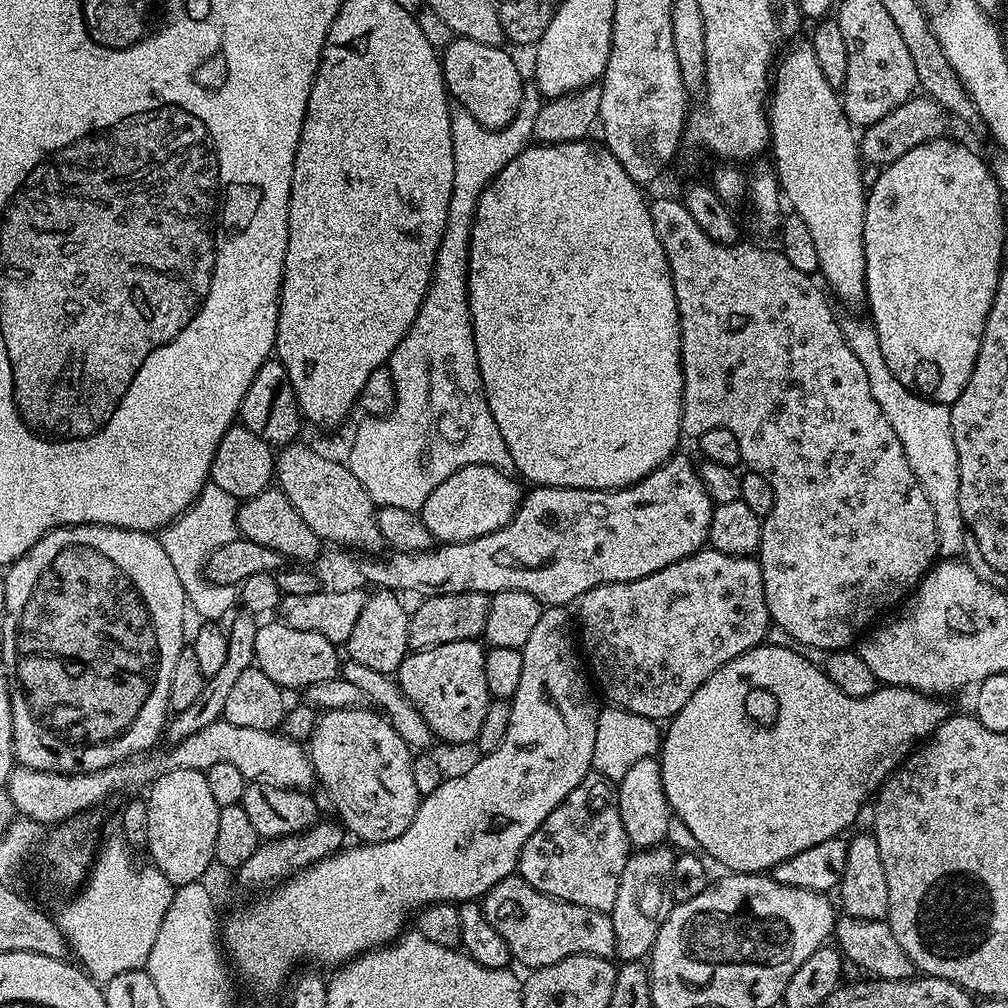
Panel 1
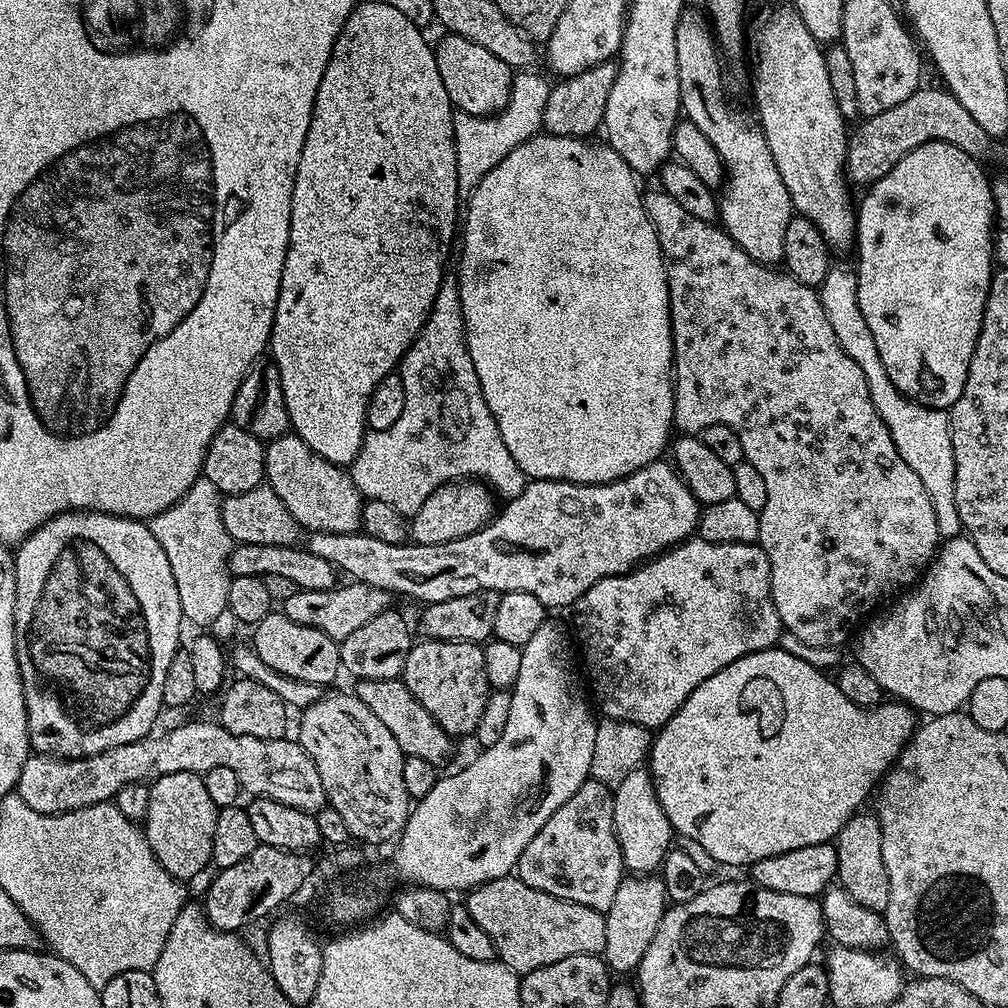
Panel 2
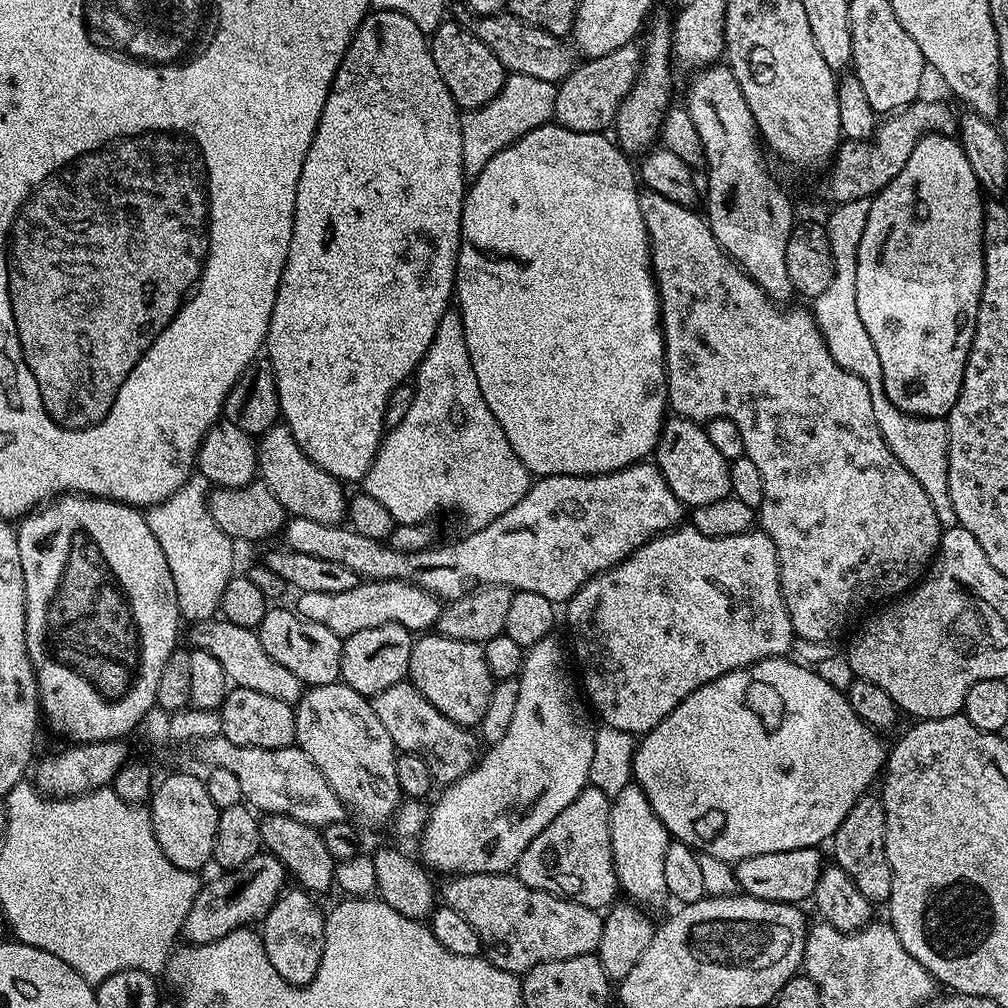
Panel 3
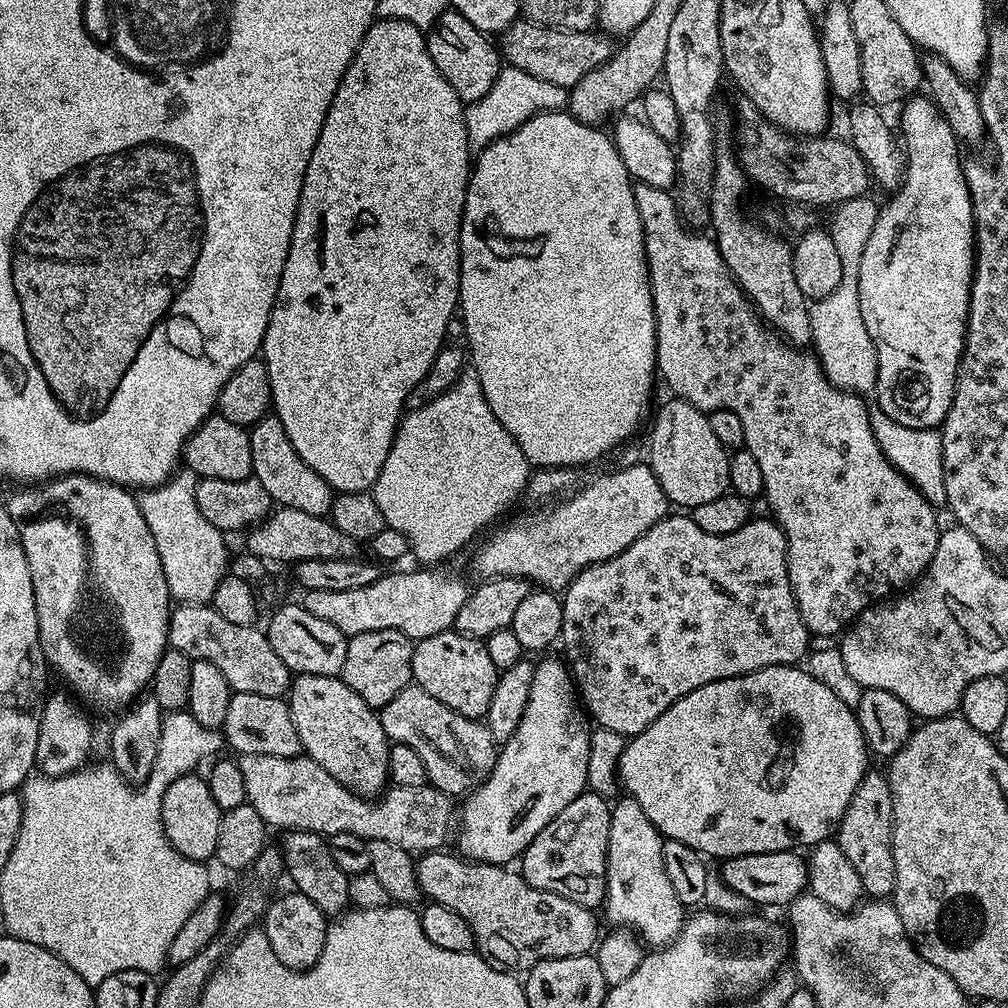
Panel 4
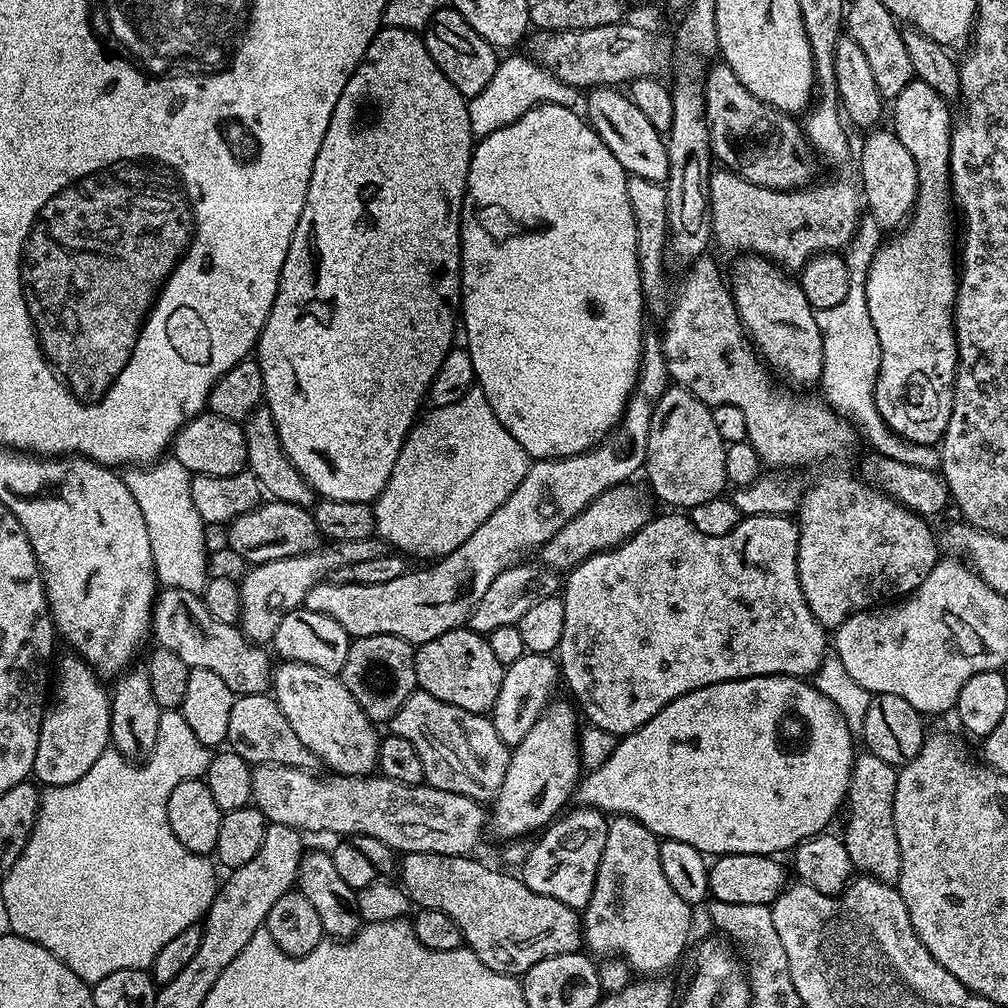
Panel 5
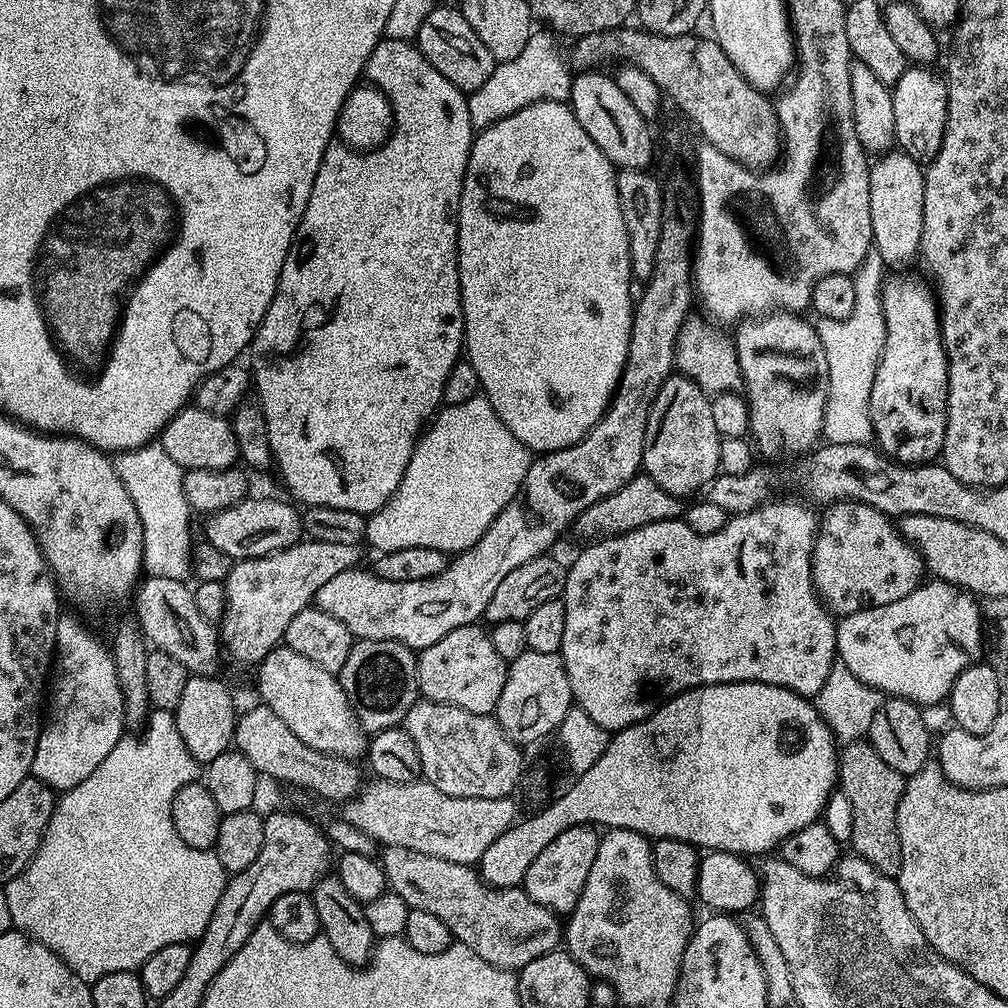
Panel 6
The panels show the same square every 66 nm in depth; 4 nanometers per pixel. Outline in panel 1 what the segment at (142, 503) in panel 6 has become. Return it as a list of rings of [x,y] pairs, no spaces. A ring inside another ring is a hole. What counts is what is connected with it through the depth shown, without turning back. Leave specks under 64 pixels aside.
[[[209,482],[204,485],[196,501],[172,523],[167,524],[158,536],[162,550],[166,550],[174,570],[178,570],[178,582],[182,582],[187,607],[191,611],[193,608],[204,622],[220,622],[220,619],[224,615],[227,617],[238,604],[235,595],[222,594],[220,585],[212,583],[207,575],[202,574],[207,569],[208,560],[214,554],[214,550],[226,546],[226,542],[238,539],[237,507],[238,501],[226,494],[222,486]]]

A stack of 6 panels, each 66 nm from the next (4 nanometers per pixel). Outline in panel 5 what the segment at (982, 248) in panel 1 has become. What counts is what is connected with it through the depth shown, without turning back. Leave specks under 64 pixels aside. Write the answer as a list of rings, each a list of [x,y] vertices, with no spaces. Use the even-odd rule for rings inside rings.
[[[913,79],[906,86],[906,90],[902,90],[902,94],[898,94],[894,103],[890,108],[890,116],[892,112],[892,124],[890,123],[891,131],[895,132],[898,142],[902,142],[902,146],[906,146],[906,150],[910,150],[910,158],[914,158],[914,166],[918,166],[918,194],[916,195],[916,206],[912,209],[911,216],[908,217],[906,223],[895,234],[883,241],[879,250],[874,254],[874,258],[870,262],[870,270],[868,271],[868,277],[866,278],[866,306],[870,306],[870,322],[874,322],[874,334],[878,334],[878,342],[880,343],[880,373],[876,379],[876,405],[878,406],[878,414],[882,414],[882,418],[888,424],[891,432],[896,432],[904,440],[909,440],[915,444],[930,444],[933,446],[939,445],[944,439],[944,431],[946,426],[950,422],[950,414],[952,413],[952,399],[954,398],[954,386],[956,385],[956,325],[954,323],[954,313],[956,310],[956,285],[958,283],[958,256],[954,251],[952,253],[952,212],[954,213],[954,201],[952,199],[952,181],[948,175],[948,159],[950,158],[950,146],[952,145],[952,129],[954,127],[954,115],[950,109],[949,101],[946,101],[940,97],[938,90],[934,90],[934,86],[926,86],[926,82],[922,82],[918,79]]]

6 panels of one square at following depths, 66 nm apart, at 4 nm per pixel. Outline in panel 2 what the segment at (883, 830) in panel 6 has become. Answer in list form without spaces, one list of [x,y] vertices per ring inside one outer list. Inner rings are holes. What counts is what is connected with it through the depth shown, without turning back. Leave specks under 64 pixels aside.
[[[861,810],[852,816],[846,826],[837,834],[834,841],[838,854],[838,877],[839,887],[848,891],[850,898],[862,906],[881,914],[886,910],[886,902],[890,902],[890,878],[886,874],[886,862],[882,862],[882,826],[880,820],[871,811]]]

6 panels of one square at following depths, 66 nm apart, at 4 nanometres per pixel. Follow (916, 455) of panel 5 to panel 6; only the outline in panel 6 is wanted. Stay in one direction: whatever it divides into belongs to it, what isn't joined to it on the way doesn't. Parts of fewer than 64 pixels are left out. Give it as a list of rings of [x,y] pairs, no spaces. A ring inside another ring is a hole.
[[[875,250],[868,252],[852,276],[854,310],[850,318],[819,318],[815,321],[816,333],[818,338],[822,338],[822,346],[826,350],[828,367],[828,397],[822,433],[827,443],[873,443],[872,415],[868,411],[874,374],[886,342],[886,322],[880,297],[885,279],[886,265],[882,262],[882,254]]]

